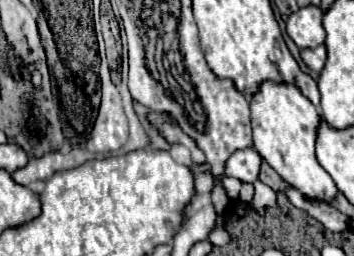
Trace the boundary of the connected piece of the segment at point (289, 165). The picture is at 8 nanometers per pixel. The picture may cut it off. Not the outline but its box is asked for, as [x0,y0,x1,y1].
[251,81,337,203]

